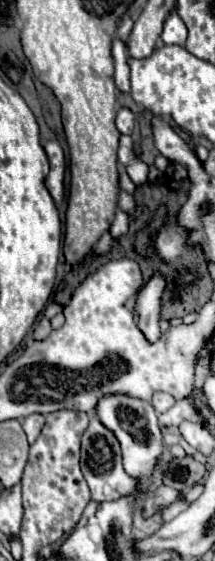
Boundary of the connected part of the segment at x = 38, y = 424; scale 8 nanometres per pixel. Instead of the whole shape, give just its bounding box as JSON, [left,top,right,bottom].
[22,415,44,445]

